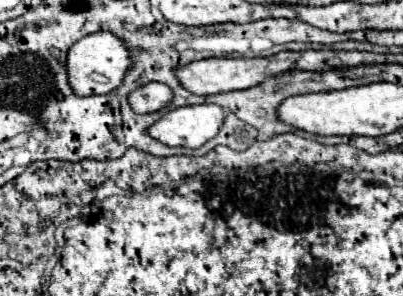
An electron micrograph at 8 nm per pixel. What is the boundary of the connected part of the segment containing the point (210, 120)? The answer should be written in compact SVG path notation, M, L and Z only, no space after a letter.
M215 104L183 106L161 116L147 132L167 146L199 148L219 132L223 116L225 110Z

